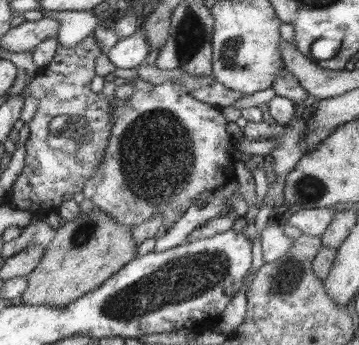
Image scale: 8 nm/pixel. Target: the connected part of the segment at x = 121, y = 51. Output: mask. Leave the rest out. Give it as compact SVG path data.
M137 31L131 37L121 39L107 53L109 61L113 62L115 67L121 69L133 69L138 67L147 59L151 47L146 43L145 37Z

